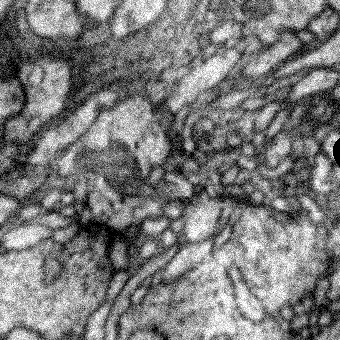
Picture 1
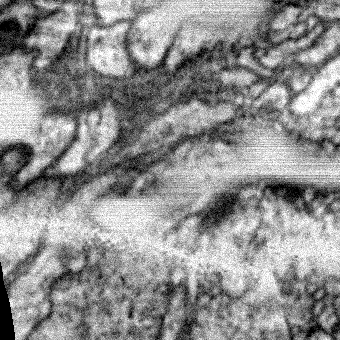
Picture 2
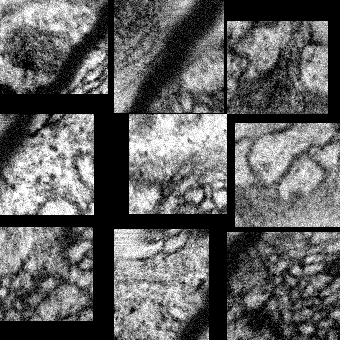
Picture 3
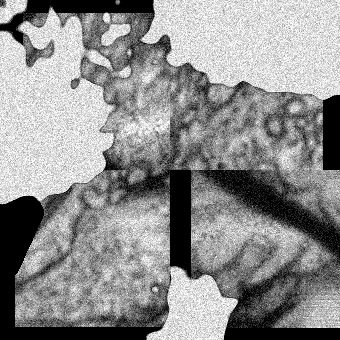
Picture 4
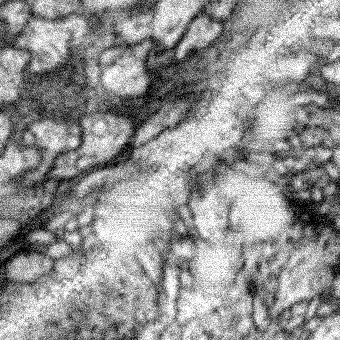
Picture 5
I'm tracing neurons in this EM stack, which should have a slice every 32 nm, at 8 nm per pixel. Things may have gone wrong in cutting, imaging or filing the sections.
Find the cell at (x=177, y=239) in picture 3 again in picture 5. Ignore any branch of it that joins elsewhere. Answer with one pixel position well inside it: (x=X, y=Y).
(x=65, y=267)

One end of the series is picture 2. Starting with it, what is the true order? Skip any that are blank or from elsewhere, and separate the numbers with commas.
2, 4, 3, 5, 1

